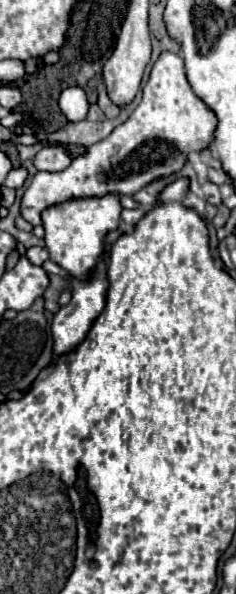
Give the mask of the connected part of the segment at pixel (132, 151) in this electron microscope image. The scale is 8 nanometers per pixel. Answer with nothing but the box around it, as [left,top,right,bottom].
[21,52,215,226]

